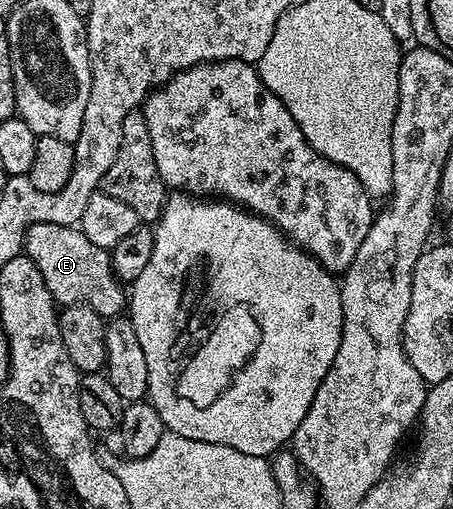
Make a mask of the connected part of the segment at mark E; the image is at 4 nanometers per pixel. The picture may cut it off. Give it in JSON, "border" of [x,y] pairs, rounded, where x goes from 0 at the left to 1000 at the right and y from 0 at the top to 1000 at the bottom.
{"border":[[[88,436],[57,454],[53,499],[88,530],[97,562],[130,599],[192,597],[212,617],[230,625],[260,625],[283,597],[272,552],[252,536],[243,495],[194,475],[194,468],[170,446],[150,440]]]}

